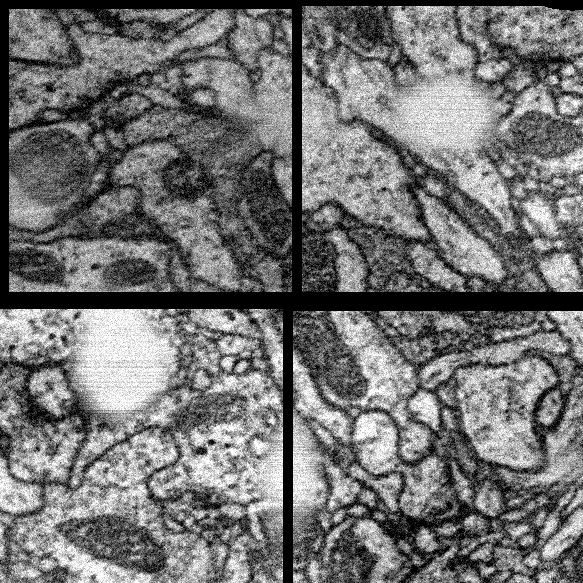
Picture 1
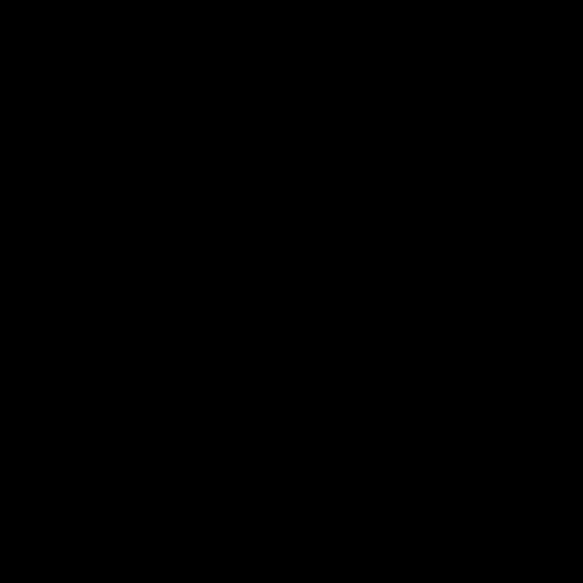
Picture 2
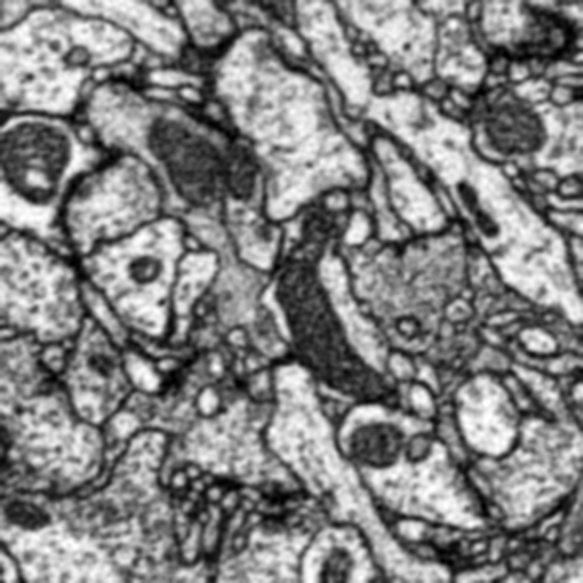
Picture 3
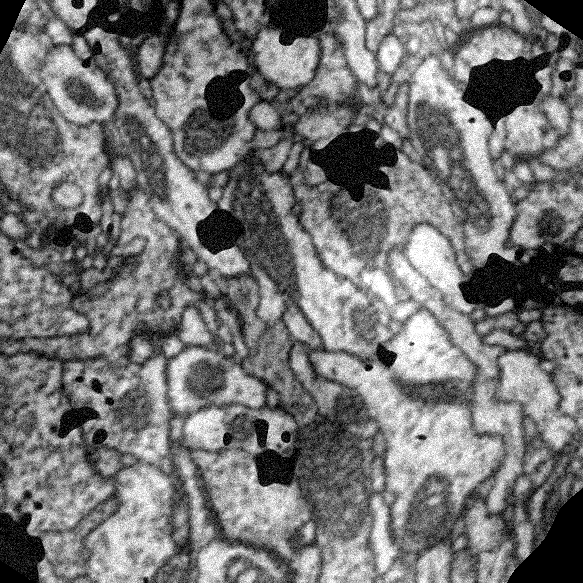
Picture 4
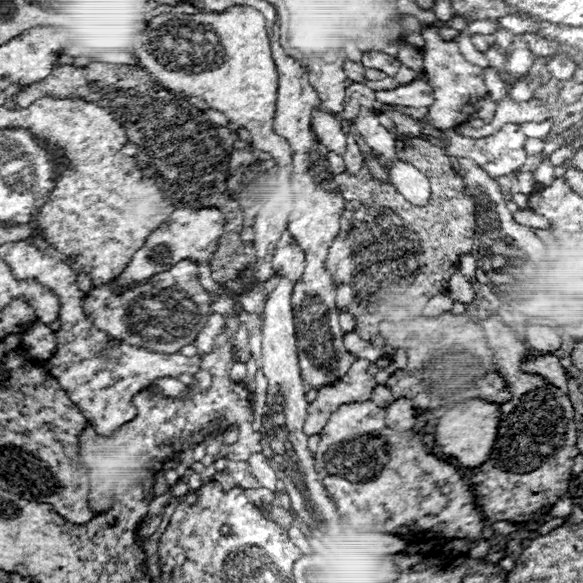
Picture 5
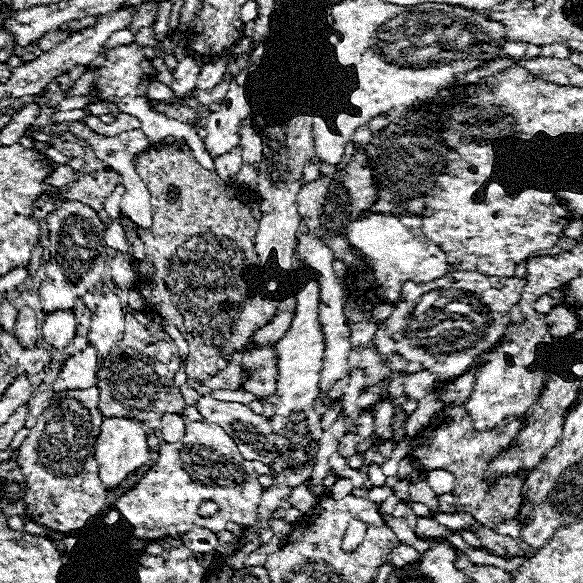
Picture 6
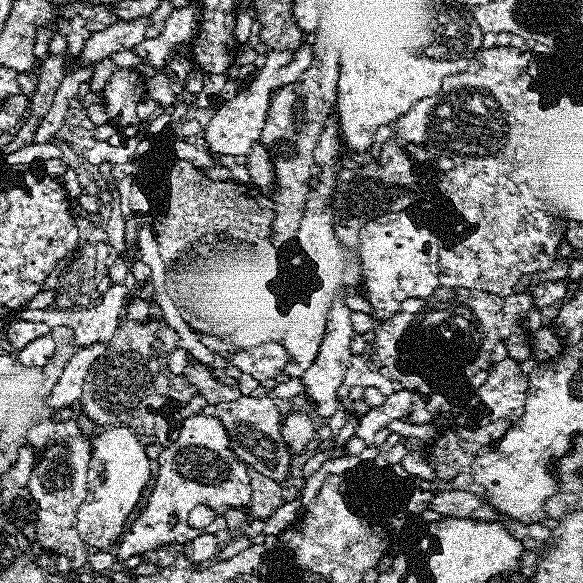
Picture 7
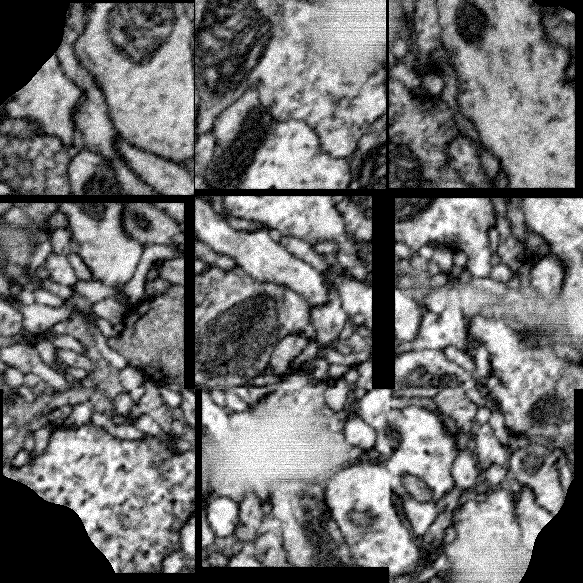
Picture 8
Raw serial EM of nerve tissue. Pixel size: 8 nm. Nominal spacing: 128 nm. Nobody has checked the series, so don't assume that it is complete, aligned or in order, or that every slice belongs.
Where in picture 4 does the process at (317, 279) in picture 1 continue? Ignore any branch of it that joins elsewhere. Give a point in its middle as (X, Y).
(281, 257)

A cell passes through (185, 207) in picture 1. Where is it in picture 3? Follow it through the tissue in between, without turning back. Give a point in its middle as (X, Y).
(196, 270)

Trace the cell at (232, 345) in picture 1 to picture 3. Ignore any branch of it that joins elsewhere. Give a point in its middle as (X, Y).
(236, 338)

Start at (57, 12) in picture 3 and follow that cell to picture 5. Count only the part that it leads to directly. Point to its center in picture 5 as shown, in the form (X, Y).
(25, 60)

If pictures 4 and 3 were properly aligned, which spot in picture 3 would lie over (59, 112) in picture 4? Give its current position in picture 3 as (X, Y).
(303, 581)

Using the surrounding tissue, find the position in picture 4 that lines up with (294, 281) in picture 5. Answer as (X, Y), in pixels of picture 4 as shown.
(280, 287)

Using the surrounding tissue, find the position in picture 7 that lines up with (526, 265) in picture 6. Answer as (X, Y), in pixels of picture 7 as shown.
(517, 283)

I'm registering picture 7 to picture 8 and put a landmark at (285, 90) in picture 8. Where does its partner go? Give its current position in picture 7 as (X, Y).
(468, 197)

